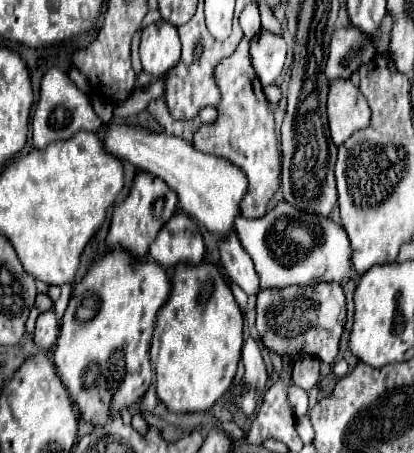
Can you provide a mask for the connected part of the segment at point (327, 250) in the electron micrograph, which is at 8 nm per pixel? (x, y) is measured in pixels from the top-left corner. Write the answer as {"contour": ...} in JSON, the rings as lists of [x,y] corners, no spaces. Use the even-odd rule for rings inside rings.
{"contour":[[[287,201],[279,203],[277,207],[269,209],[265,217],[247,219],[237,215],[235,219],[237,235],[245,245],[245,251],[253,257],[255,271],[259,275],[261,289],[275,289],[275,287],[289,287],[289,285],[313,285],[315,281],[341,281],[347,283],[347,275],[351,271],[351,257],[349,257],[349,239],[341,225],[335,225],[329,217],[315,217],[309,213],[301,213]],[[291,223],[301,223],[309,235],[313,235],[313,245],[303,249],[295,243],[287,227]]]}

